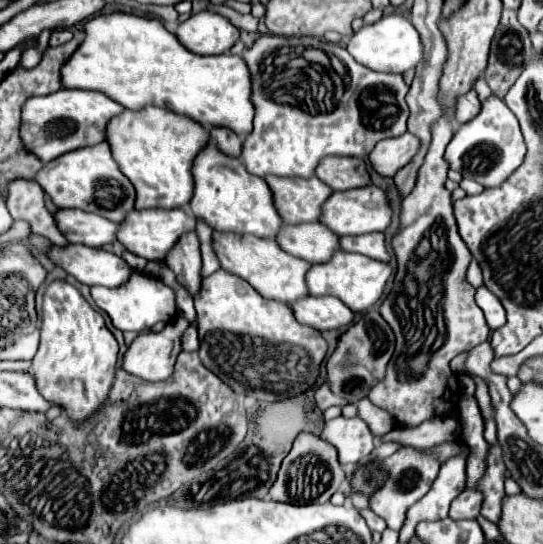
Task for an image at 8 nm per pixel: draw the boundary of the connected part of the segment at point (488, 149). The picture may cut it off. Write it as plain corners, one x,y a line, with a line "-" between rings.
492,96
486,102
482,102
482,112
474,120
458,128
444,156
450,170
460,172
464,178
476,180
486,188
496,188
522,164
524,154
526,154
526,144
516,116
500,98

